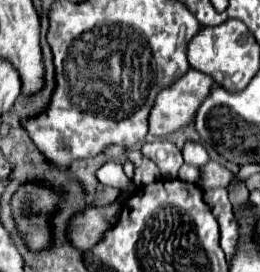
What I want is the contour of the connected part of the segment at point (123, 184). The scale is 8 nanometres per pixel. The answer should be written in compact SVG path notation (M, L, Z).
M108 161L106 165L102 165L102 169L98 169L96 177L104 185L116 187L120 191L134 191L136 189L134 181L130 177L126 177L126 173L122 169L122 163L116 163L116 161Z

